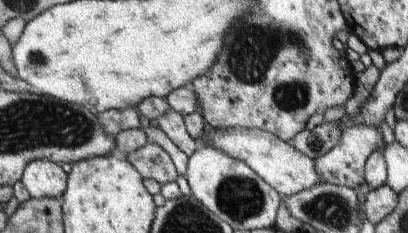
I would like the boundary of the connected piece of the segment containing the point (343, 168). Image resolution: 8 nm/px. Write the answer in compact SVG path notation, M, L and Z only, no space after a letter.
M353 125L342 133L340 142L332 147L330 152L324 153L315 159L315 168L322 178L321 182L330 183L339 187L356 189L365 182L365 164L368 157L376 149L382 150L384 140L379 128L368 125Z

